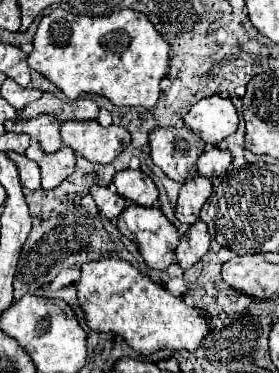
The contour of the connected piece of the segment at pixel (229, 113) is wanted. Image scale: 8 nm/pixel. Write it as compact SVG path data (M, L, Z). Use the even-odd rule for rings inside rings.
M214 94L196 102L184 116L184 124L194 134L198 134L208 146L216 146L218 142L236 132L238 114L230 98Z

